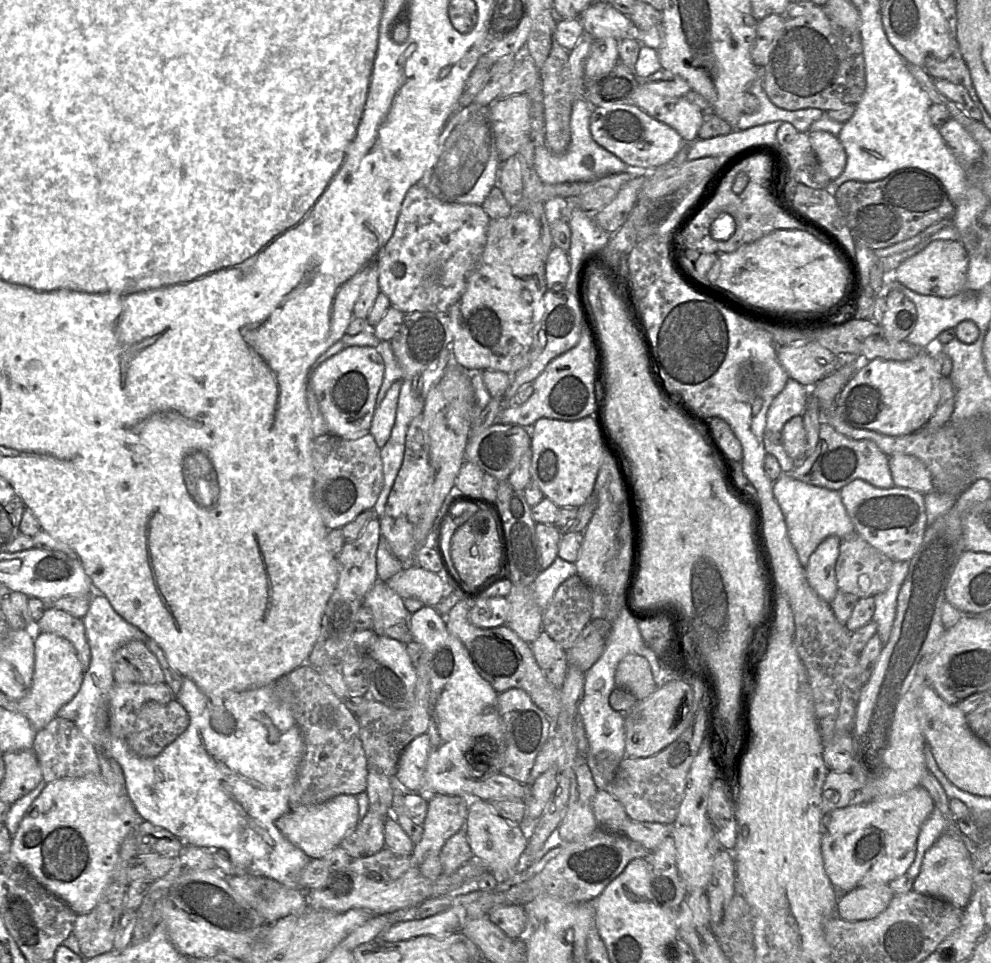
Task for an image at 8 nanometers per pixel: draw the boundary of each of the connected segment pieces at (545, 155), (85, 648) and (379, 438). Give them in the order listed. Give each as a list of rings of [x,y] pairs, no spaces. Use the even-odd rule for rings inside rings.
[[[586,99],[572,103],[570,114],[570,144],[563,154],[555,154],[544,145],[537,145],[534,149],[534,167],[545,184],[564,182],[592,181],[611,174],[632,172],[633,167],[623,162],[617,156],[597,144],[591,136],[589,124],[594,111],[593,106]]]
[[[46,603],[43,616],[34,625],[34,633],[38,632],[54,633],[67,639],[76,650],[84,675],[90,663],[90,647],[81,618]]]
[[[396,381],[387,391],[381,404],[375,408],[370,433],[382,449],[390,438],[395,423],[400,389],[403,381]]]

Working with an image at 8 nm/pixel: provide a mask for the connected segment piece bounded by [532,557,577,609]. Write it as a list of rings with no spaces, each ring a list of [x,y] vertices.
[[[557,557],[547,569],[539,573],[532,585],[537,605],[541,609],[545,609],[558,587],[576,574],[574,563]]]

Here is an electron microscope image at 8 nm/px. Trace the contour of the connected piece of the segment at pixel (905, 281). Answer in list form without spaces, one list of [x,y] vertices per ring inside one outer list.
[[[937,240],[903,261],[891,275],[909,290],[921,294],[949,298],[965,288],[968,253],[960,241]]]

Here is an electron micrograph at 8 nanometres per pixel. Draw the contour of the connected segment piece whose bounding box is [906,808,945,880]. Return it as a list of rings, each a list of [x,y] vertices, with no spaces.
[[[934,808],[923,823],[916,843],[915,857],[906,874],[913,880],[918,876],[926,851],[934,844],[945,830],[945,821],[938,808]]]

